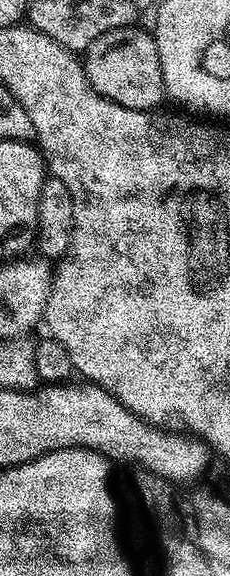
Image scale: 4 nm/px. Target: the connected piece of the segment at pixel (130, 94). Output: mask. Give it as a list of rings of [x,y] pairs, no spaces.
[[[133,25],[131,27],[119,27],[114,29],[110,33],[106,33],[102,37],[98,37],[98,41],[91,43],[87,51],[83,52],[82,62],[84,64],[84,72],[86,77],[90,81],[90,85],[95,89],[102,97],[106,97],[110,101],[114,101],[118,105],[122,105],[126,109],[138,109],[139,111],[155,111],[161,106],[160,102],[165,102],[166,96],[164,94],[164,81],[162,79],[162,61],[158,61],[158,45],[155,38],[151,34],[148,35],[144,31],[139,31],[139,26]]]

